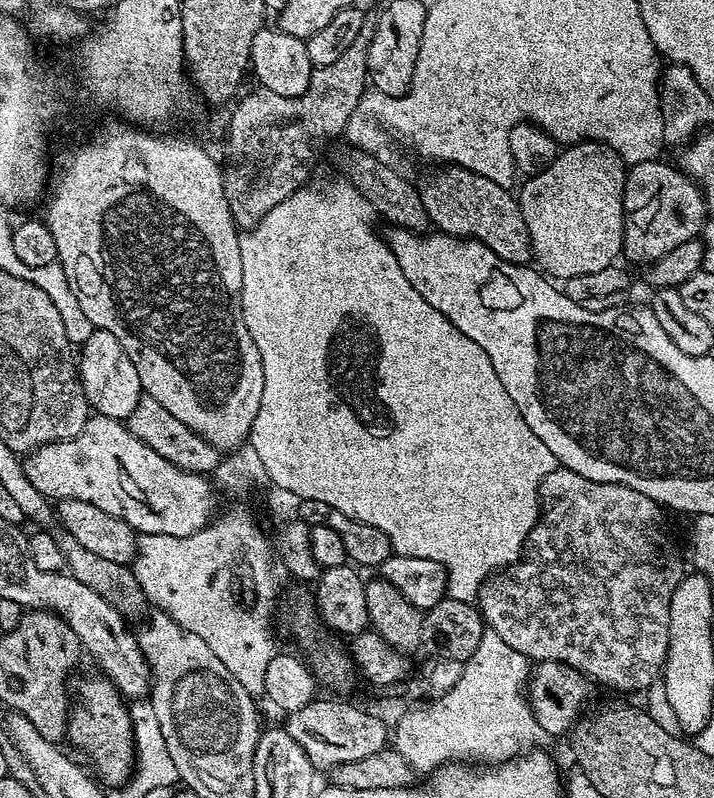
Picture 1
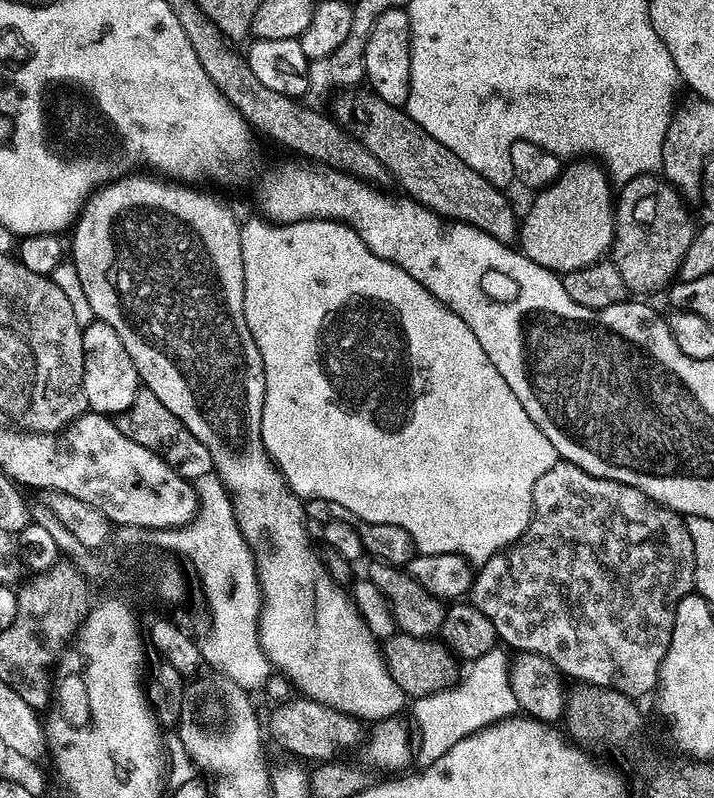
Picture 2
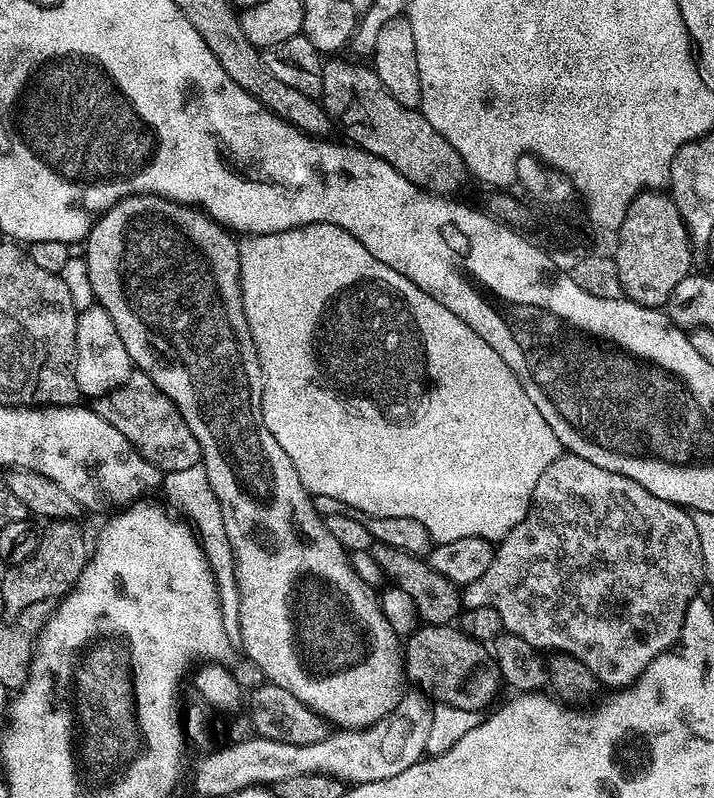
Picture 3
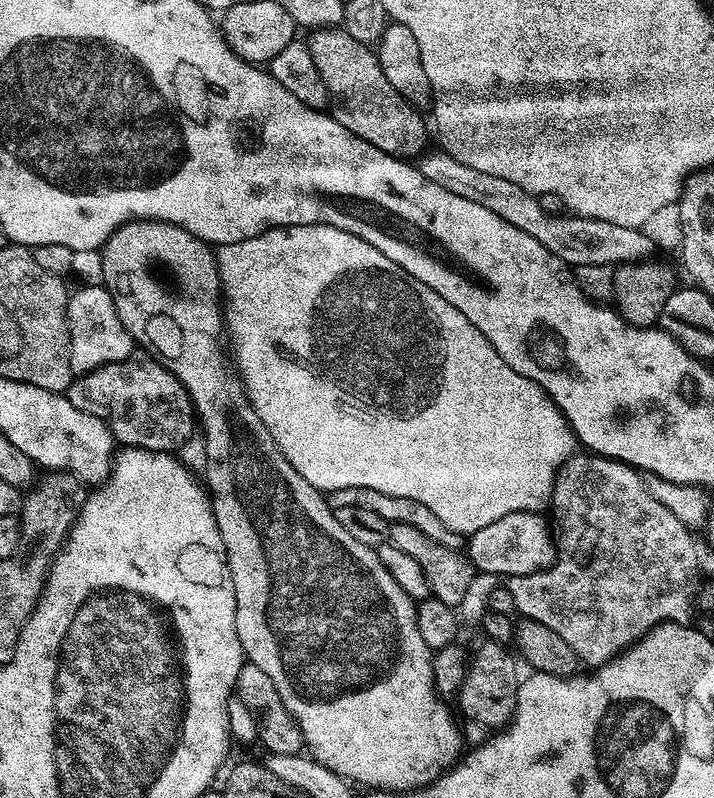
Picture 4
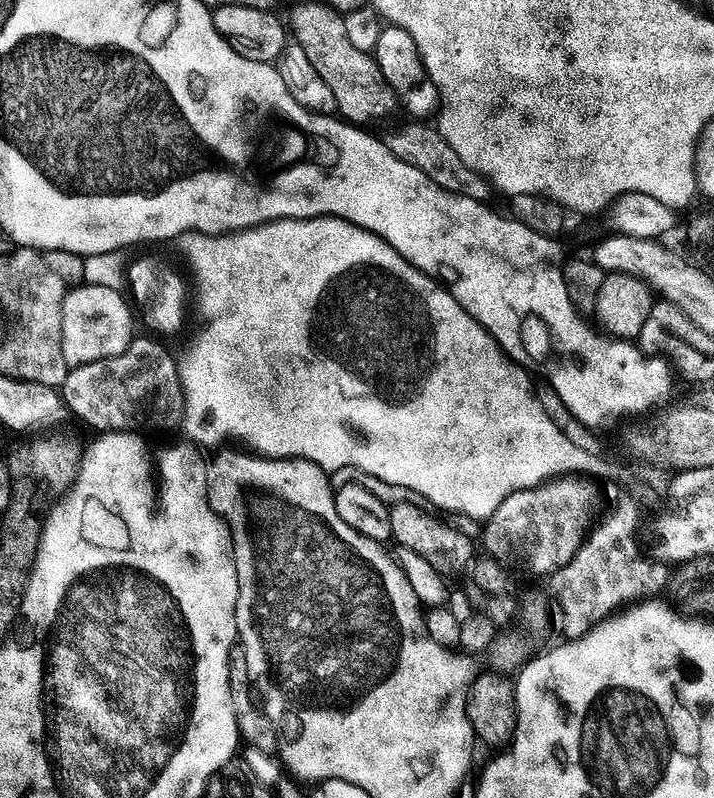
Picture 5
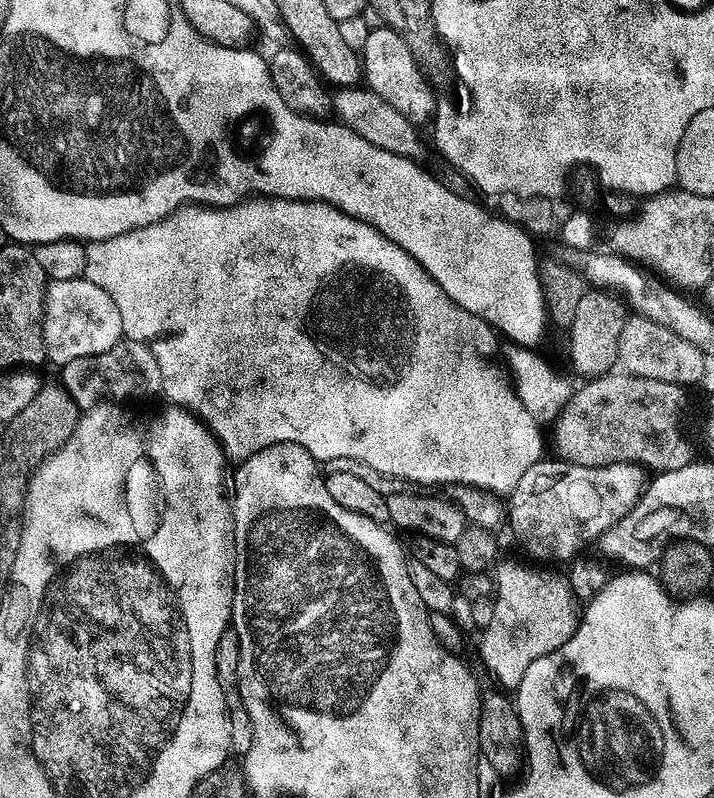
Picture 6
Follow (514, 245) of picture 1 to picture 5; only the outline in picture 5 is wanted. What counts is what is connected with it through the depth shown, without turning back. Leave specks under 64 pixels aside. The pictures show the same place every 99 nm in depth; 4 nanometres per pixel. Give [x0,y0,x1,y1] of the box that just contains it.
[290,4,398,126]

